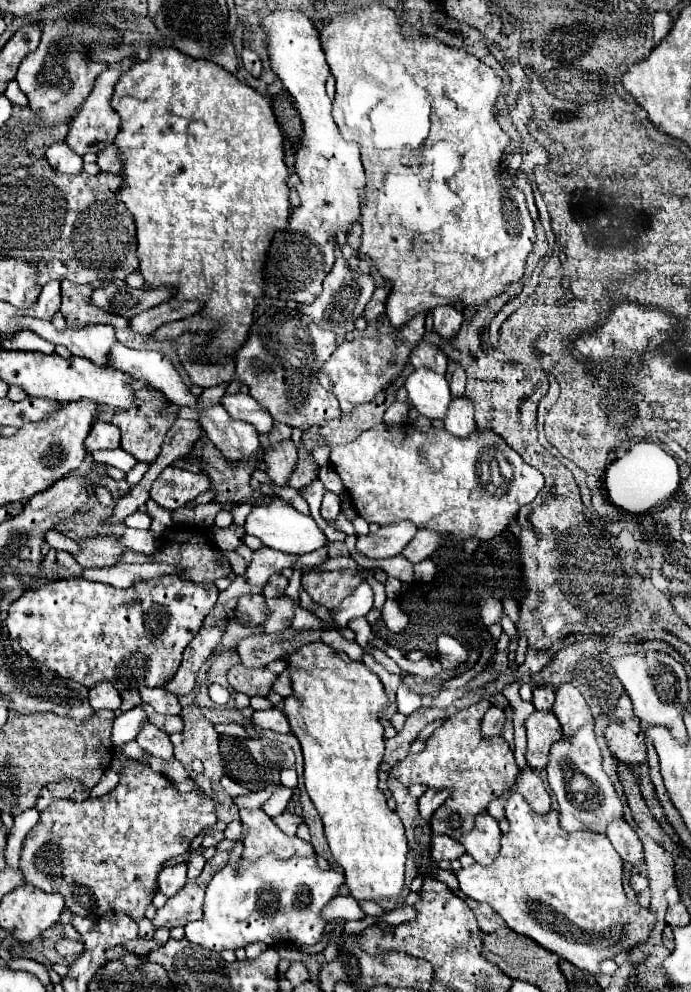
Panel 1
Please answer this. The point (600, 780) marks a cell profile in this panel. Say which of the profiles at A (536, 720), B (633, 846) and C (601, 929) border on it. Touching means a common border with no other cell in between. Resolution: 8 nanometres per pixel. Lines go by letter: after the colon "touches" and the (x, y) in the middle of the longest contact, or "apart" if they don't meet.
A: touches (550, 750)
B: touches (611, 823)
C: touches (578, 830)

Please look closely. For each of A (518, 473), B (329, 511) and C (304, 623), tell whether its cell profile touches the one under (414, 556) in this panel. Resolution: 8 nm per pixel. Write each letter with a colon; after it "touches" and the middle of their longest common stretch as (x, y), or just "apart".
A: touches (431, 530)
B: apart
C: apart

